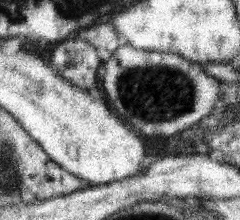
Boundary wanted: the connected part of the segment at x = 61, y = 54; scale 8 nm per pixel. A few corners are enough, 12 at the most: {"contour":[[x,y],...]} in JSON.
{"contour":[[77,36],[51,48],[51,69],[85,91],[101,65]]}

